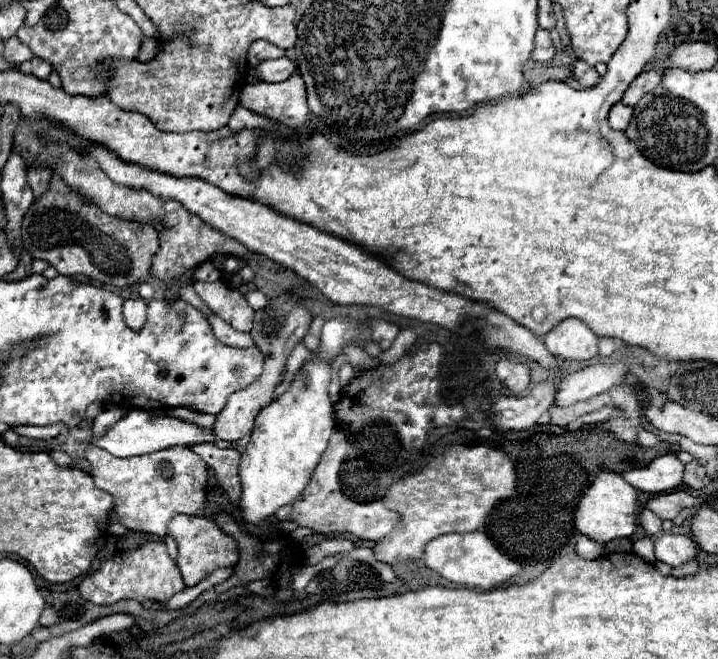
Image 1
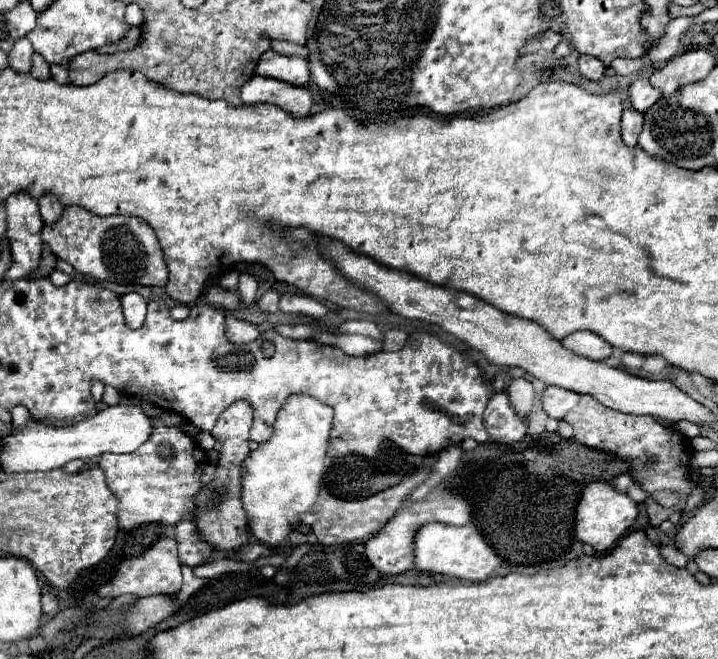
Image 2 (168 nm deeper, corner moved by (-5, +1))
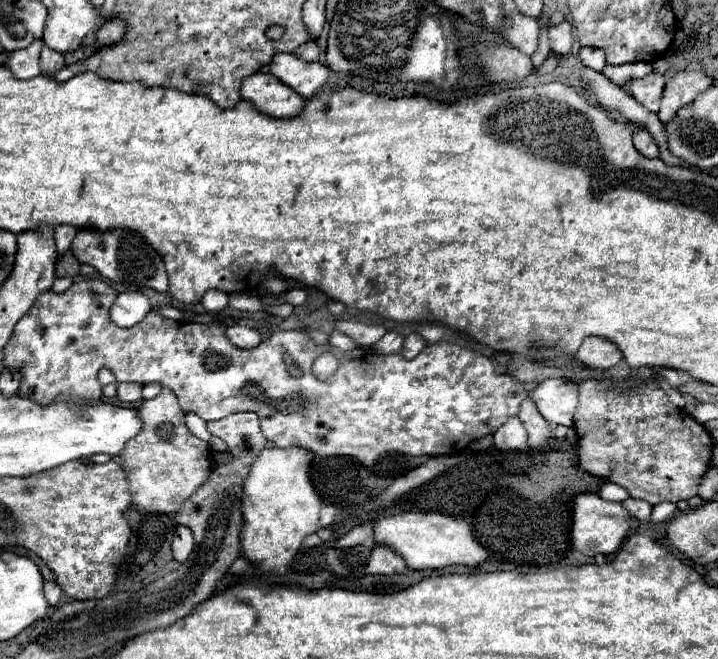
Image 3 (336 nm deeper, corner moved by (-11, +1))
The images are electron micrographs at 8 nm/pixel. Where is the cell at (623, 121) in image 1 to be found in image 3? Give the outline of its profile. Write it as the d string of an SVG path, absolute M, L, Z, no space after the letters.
M638 128L634 132L634 146L636 146L636 150L642 156L646 156L646 158L658 158L658 152L660 152L658 144L656 144L654 136L646 128Z

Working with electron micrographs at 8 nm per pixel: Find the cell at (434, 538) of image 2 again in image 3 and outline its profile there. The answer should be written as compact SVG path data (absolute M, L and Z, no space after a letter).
M406 512L400 516L380 518L374 524L376 544L396 550L412 570L438 570L444 566L470 566L476 568L490 560L488 550L474 538L472 526L462 518L452 518L440 512Z

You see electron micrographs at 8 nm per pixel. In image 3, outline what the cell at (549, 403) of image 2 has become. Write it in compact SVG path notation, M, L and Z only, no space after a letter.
M552 378L544 380L530 396L548 422L572 426L572 414L578 406L578 384L566 378Z

